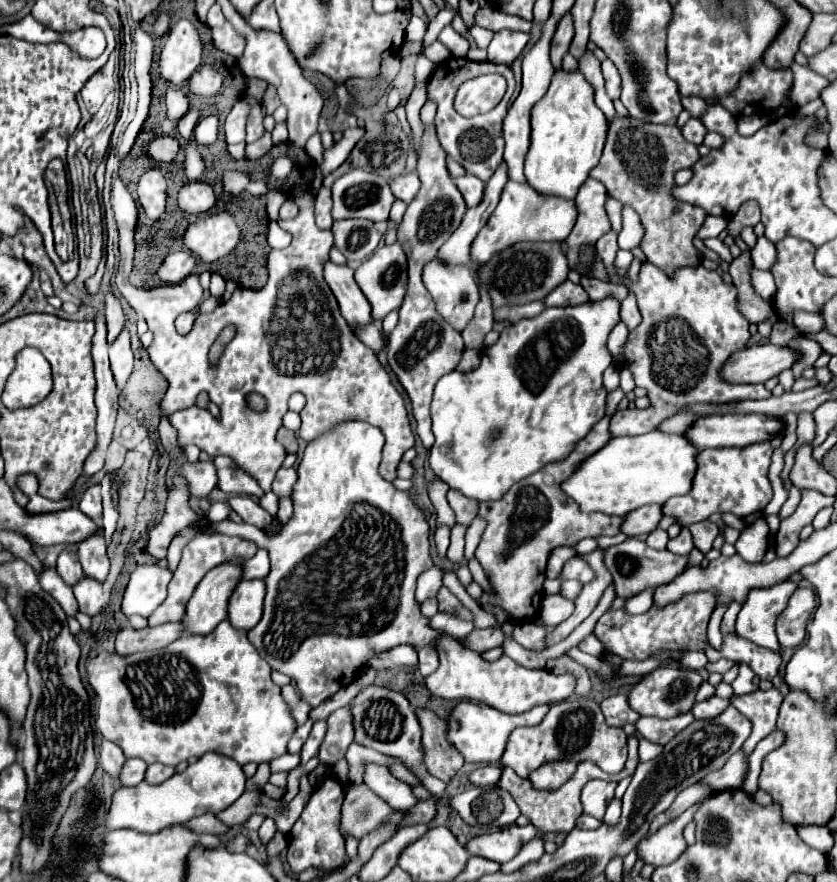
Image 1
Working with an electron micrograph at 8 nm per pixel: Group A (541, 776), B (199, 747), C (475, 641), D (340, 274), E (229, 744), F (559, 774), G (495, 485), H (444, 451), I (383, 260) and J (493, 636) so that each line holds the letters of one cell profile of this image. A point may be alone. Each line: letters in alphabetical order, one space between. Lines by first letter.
A F
B E
C J
D
G H
I

